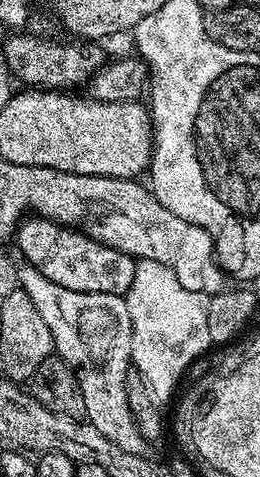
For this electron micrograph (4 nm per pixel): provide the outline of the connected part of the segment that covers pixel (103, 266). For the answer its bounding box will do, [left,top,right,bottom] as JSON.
[16,217,136,296]

